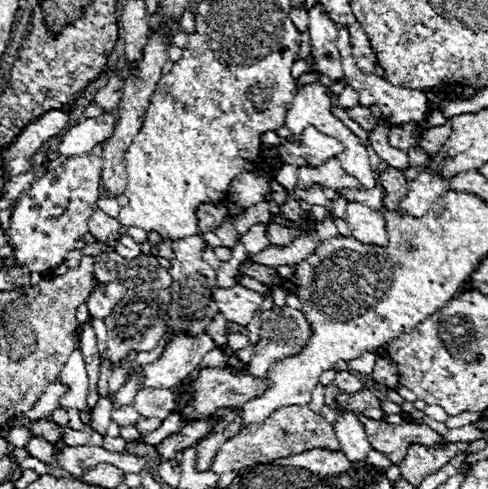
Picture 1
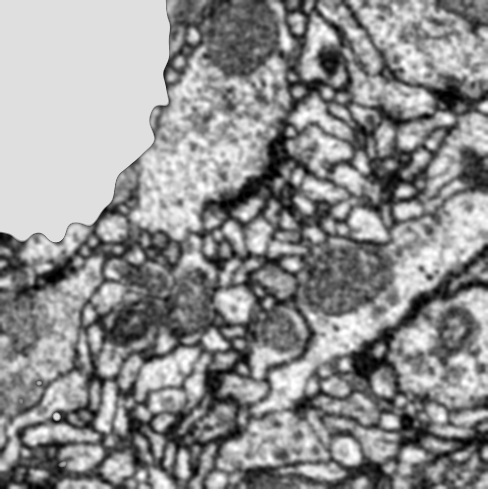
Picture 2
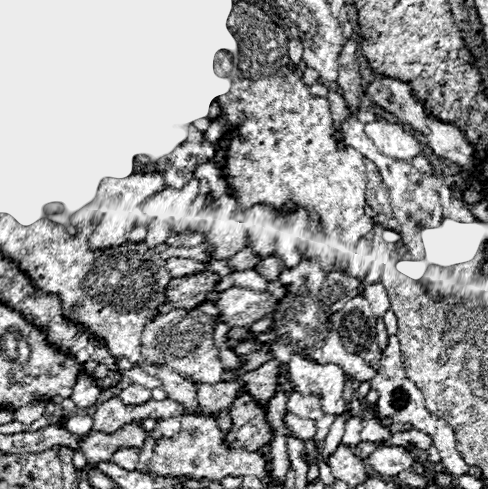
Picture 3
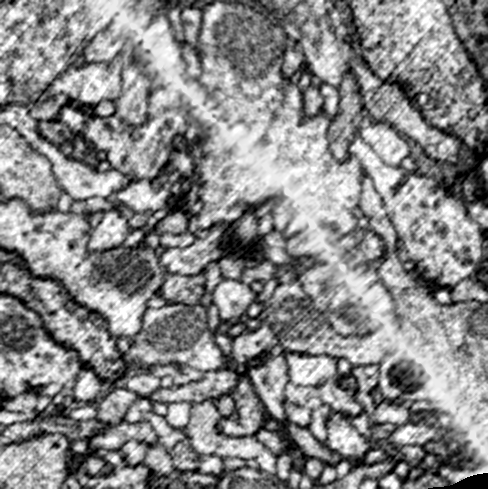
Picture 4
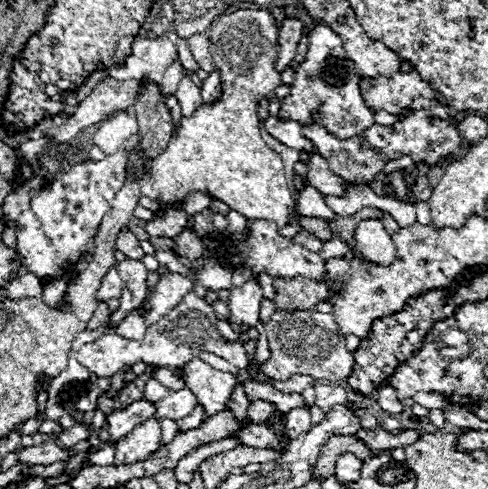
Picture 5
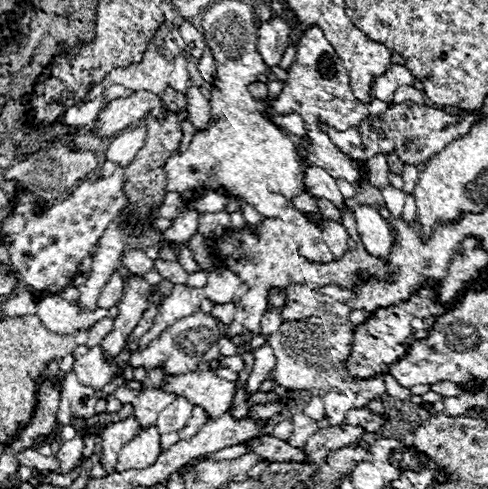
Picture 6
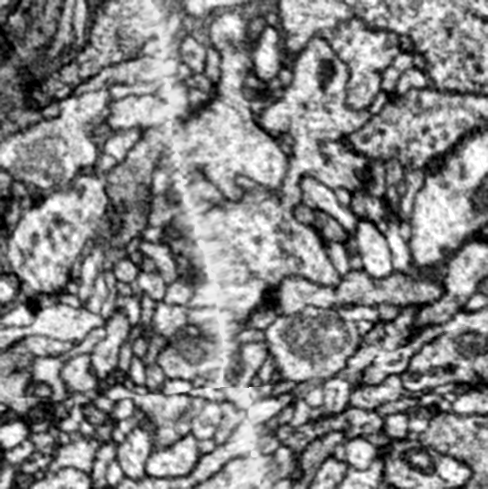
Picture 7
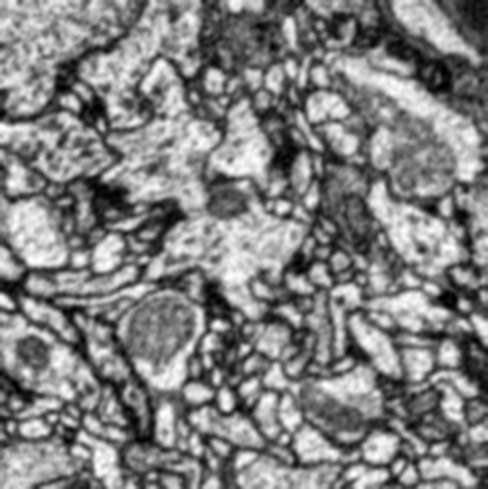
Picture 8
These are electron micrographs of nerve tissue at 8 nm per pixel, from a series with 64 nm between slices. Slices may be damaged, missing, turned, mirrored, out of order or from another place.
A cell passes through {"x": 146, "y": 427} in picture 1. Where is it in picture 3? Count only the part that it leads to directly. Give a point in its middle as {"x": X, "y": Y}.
{"x": 301, "y": 428}

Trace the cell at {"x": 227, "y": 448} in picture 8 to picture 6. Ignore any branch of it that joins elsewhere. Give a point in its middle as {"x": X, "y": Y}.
{"x": 238, "y": 451}

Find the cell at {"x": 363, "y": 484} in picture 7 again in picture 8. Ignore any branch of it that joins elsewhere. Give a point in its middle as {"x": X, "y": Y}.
{"x": 106, "y": 460}

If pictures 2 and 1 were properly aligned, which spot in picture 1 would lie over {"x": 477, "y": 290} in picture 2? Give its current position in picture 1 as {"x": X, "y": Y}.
{"x": 478, "y": 304}

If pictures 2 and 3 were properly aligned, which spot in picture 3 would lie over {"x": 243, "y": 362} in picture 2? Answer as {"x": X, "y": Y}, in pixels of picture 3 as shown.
{"x": 233, "y": 366}

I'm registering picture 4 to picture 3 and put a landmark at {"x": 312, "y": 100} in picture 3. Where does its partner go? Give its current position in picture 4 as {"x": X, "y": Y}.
{"x": 312, "y": 101}

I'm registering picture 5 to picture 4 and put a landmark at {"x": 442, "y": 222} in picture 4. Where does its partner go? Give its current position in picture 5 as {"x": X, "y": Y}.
{"x": 53, "y": 210}

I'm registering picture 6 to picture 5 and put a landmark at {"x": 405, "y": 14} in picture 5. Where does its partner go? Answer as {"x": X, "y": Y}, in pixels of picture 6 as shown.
{"x": 389, "y": 7}

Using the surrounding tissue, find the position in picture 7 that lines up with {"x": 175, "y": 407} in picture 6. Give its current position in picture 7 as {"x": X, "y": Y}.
{"x": 202, "y": 414}

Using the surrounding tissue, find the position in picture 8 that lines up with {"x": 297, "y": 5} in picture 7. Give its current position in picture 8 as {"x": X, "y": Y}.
{"x": 183, "y": 18}

